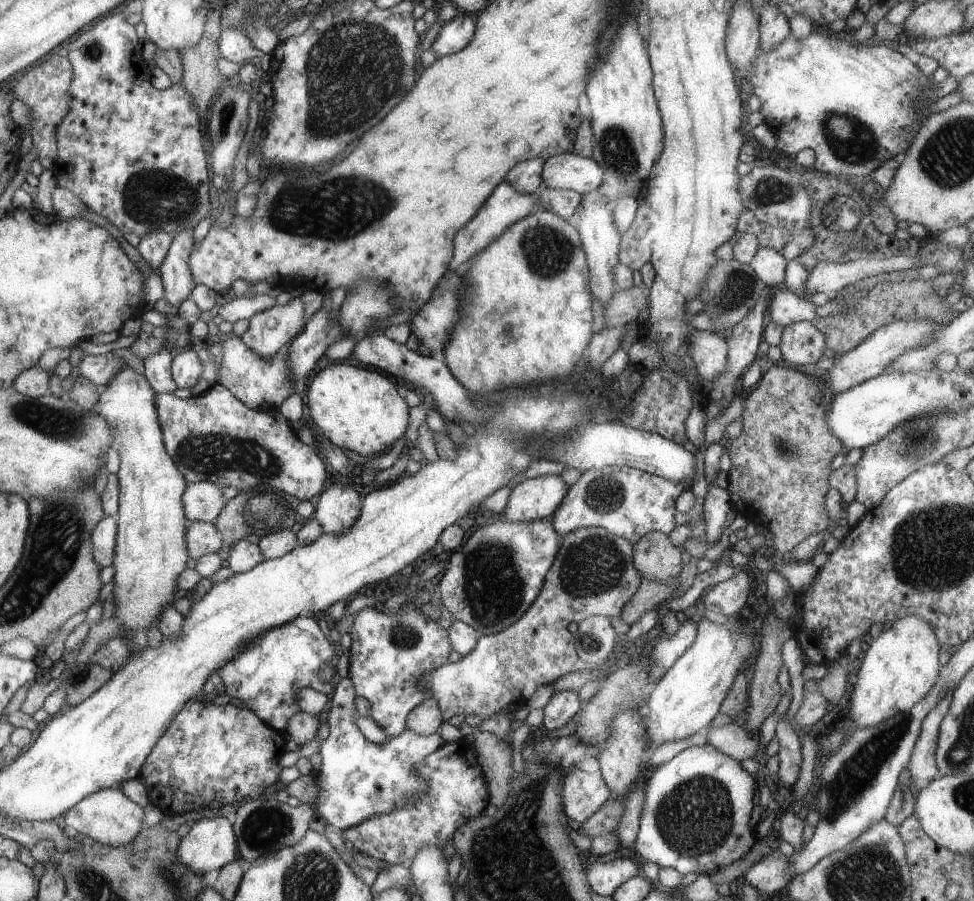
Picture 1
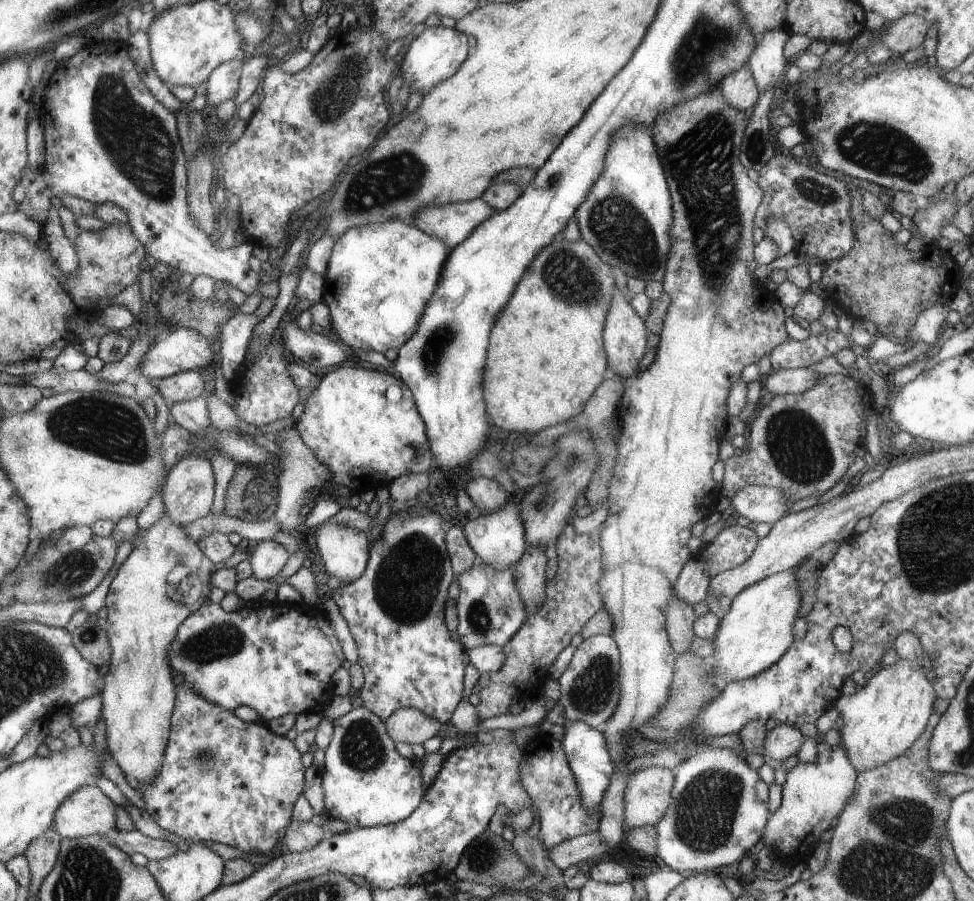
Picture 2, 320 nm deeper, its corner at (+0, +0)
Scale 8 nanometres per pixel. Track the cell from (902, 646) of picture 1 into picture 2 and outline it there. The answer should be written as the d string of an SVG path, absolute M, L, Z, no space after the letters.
M899 658L894 666L876 670L874 677L858 692L853 695L841 694L834 702L833 707L837 708L841 714L839 738L842 738L845 753L857 773L886 764L903 755L925 730L936 700L933 682L928 680L924 674L925 667L929 668L927 661L915 663L908 659Z

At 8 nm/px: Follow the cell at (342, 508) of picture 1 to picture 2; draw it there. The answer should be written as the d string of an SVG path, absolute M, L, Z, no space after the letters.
M337 523L322 526L315 538L326 572L340 580L342 585L357 581L369 562L371 546L368 546L366 532Z

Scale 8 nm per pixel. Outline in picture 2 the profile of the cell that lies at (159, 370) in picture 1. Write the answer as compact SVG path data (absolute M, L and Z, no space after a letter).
M204 397L168 405L170 417L191 434L202 437L209 432L210 412Z

